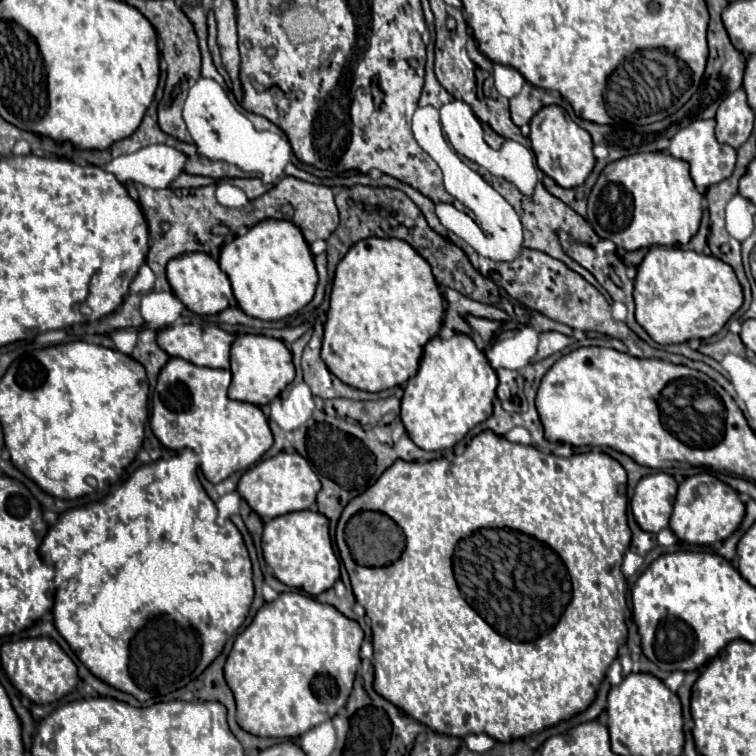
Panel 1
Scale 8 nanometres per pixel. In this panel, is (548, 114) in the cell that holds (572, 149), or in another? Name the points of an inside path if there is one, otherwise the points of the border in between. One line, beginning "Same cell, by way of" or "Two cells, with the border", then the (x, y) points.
Same cell, by way of (560, 120)

